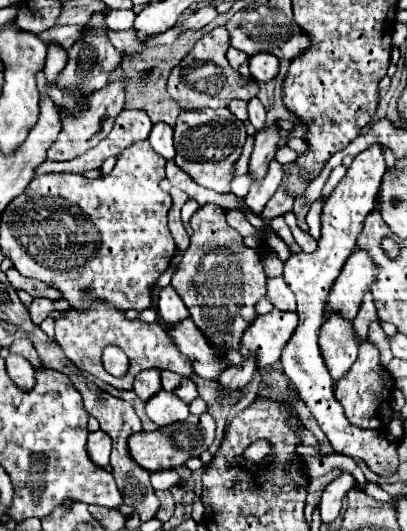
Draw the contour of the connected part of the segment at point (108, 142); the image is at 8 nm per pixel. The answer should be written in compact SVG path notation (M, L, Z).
M133 110L133 112L121 112L115 120L113 130L105 140L101 140L89 154L83 154L81 158L67 160L67 162L49 162L45 160L35 174L47 174L47 172L73 172L73 174L83 174L87 170L101 168L101 164L109 156L119 156L121 150L133 146L135 142L147 140L151 132L151 120L143 110Z

